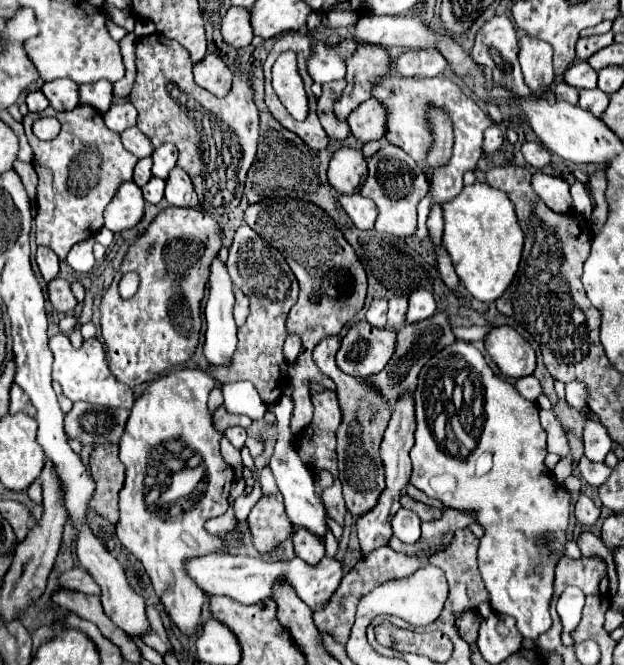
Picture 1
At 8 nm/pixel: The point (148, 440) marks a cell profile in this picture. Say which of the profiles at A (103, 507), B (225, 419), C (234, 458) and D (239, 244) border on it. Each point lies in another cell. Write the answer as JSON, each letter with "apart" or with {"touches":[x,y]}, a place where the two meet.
{"A":{"touches":[122,484]},"B":{"touches":[215,425]},"C":{"touches":[222,456]},"D":{"touches":[213,378]}}

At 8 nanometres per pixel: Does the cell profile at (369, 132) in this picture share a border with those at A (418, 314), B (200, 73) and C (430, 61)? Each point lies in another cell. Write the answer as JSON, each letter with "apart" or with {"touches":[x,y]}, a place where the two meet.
{"A":"apart","B":"apart","C":"apart"}

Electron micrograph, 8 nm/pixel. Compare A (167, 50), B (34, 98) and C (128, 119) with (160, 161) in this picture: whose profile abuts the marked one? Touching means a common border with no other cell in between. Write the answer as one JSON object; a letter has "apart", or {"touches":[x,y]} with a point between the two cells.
{"A":{"touches":[175,148]},"B":"apart","C":"apart"}

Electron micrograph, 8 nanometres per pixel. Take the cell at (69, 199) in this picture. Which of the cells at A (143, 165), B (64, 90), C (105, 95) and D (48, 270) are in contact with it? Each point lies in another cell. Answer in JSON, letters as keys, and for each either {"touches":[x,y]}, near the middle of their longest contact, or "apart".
{"A":{"touches":[133,169]},"B":{"touches":[64,110]},"C":{"touches":[92,107]},"D":{"touches":[52,251]}}

